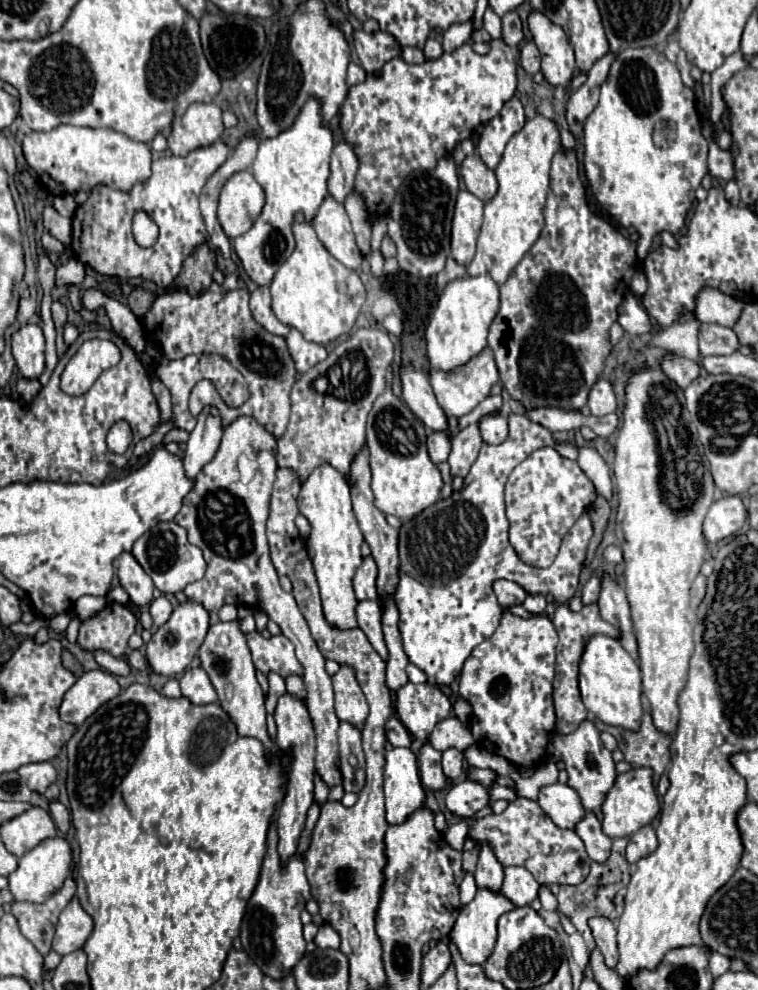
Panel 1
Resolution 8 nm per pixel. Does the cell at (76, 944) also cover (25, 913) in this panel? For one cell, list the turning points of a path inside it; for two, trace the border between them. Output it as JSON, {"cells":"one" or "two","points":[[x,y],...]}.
{"cells":"two","points":[[51,951],[52,940],[54,939],[60,914],[72,901],[72,898],[76,897]]}

